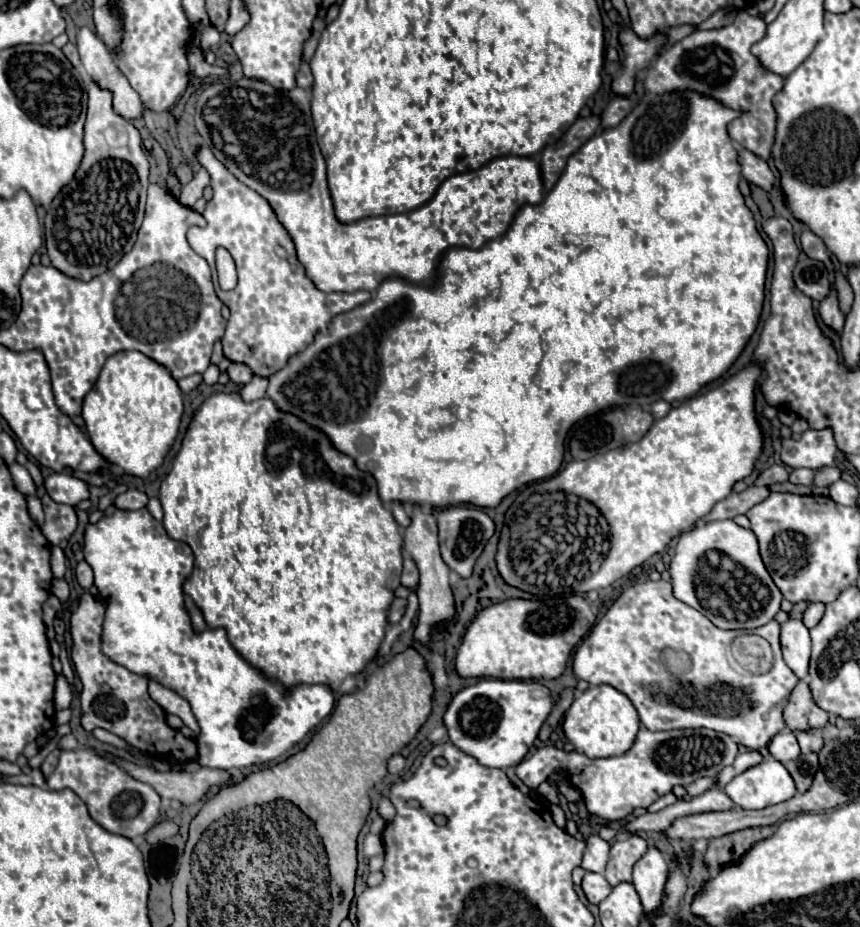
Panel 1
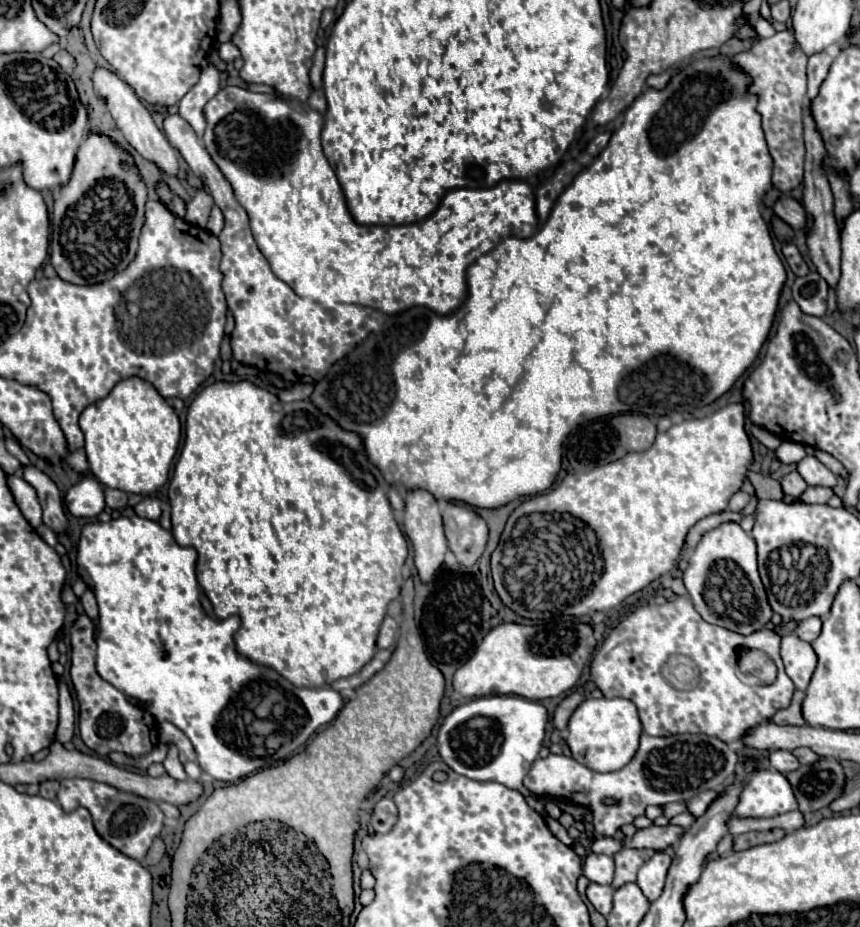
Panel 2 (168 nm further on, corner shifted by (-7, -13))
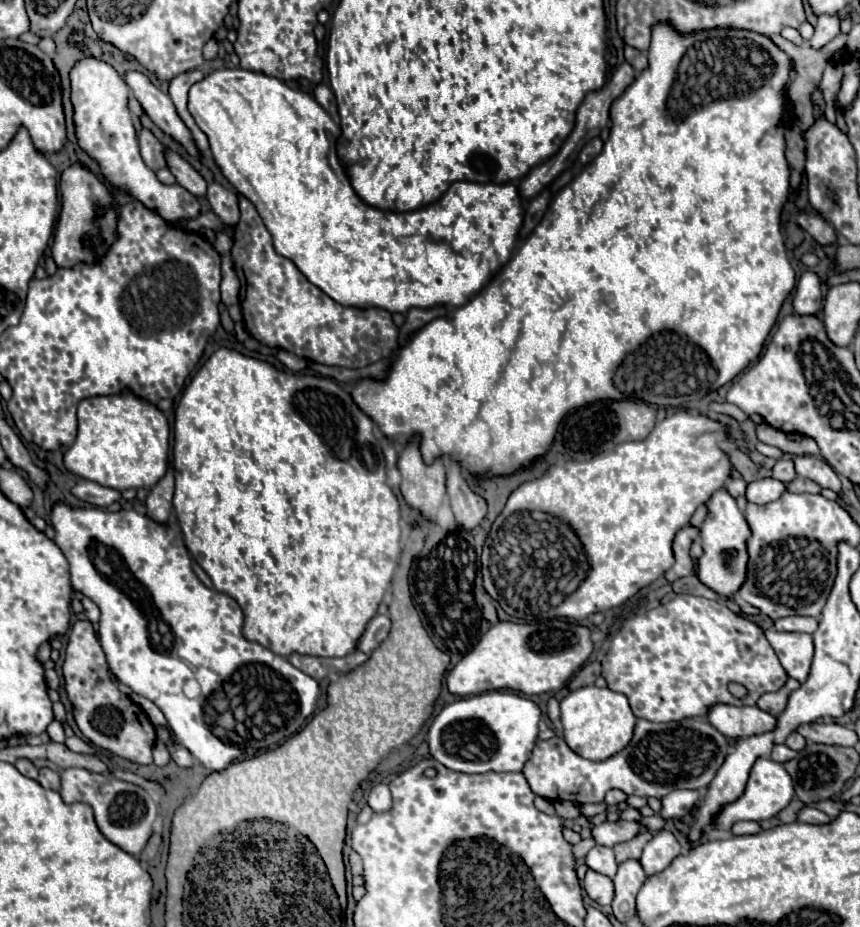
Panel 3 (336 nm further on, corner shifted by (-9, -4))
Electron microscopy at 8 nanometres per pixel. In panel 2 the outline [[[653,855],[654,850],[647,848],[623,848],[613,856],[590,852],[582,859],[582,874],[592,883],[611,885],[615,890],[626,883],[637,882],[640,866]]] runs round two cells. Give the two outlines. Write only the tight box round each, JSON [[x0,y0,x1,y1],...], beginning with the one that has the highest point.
[[611,848,655,890],[582,853,615,885]]

